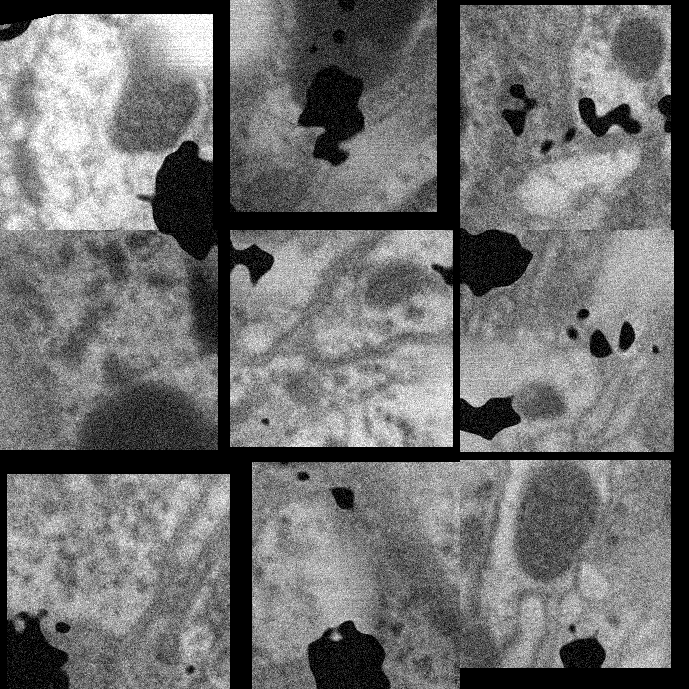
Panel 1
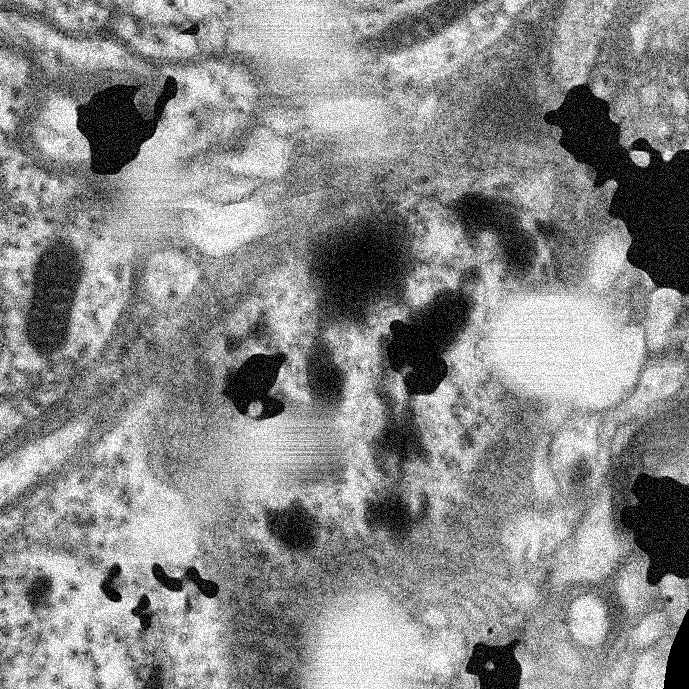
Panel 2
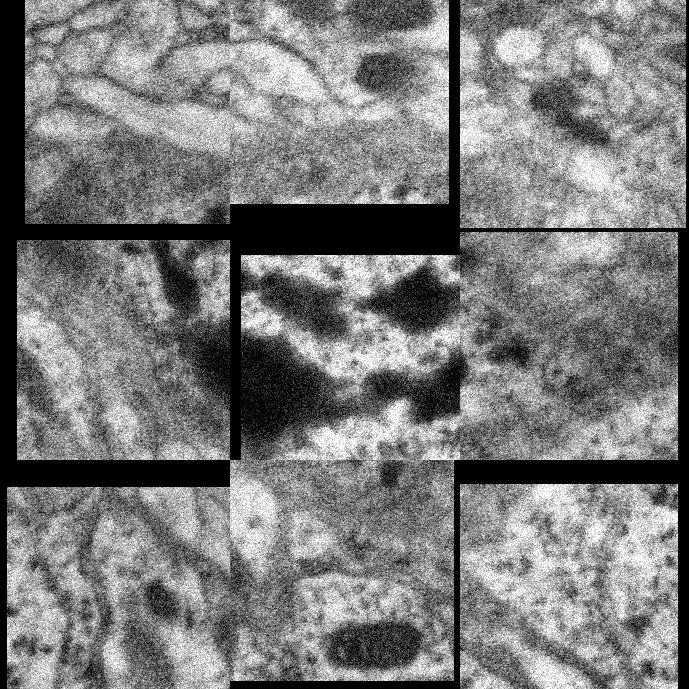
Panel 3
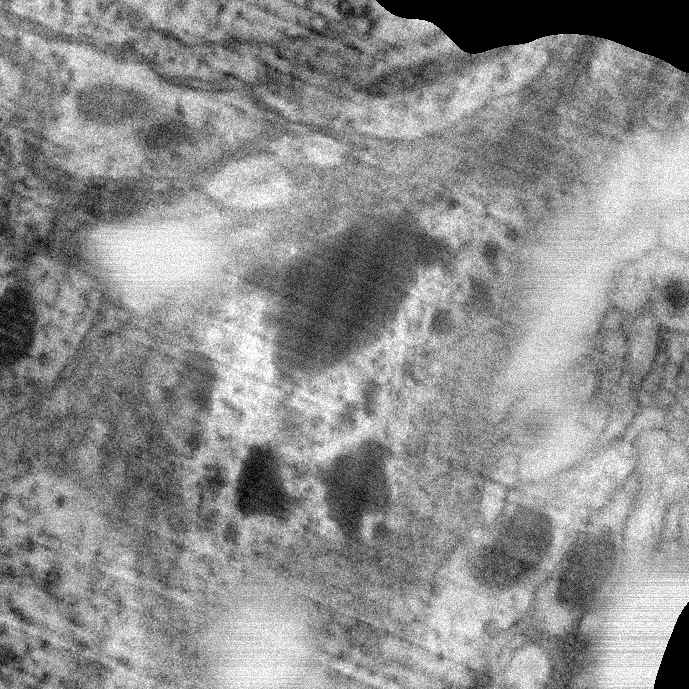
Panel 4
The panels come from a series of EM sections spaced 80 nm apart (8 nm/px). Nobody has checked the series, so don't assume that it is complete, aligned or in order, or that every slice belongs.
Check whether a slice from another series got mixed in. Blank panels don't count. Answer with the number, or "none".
none

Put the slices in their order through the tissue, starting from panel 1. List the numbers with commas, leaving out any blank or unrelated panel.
1, 4, 3, 2

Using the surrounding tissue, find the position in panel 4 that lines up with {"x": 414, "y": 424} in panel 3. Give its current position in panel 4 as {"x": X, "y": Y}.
{"x": 246, "y": 436}

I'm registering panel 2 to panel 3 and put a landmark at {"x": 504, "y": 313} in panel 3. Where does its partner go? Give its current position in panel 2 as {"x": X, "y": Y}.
{"x": 334, "y": 533}

